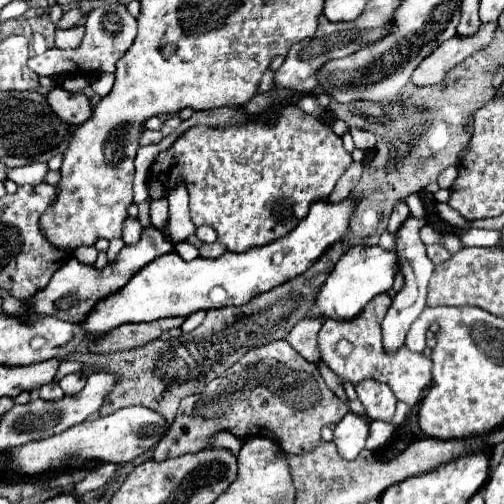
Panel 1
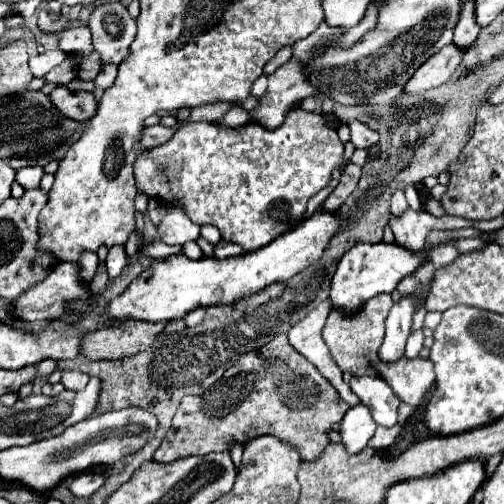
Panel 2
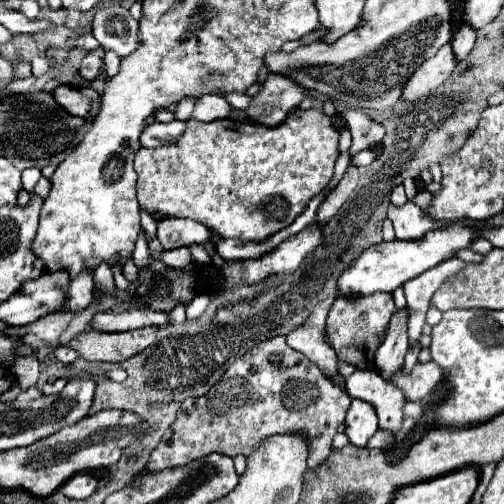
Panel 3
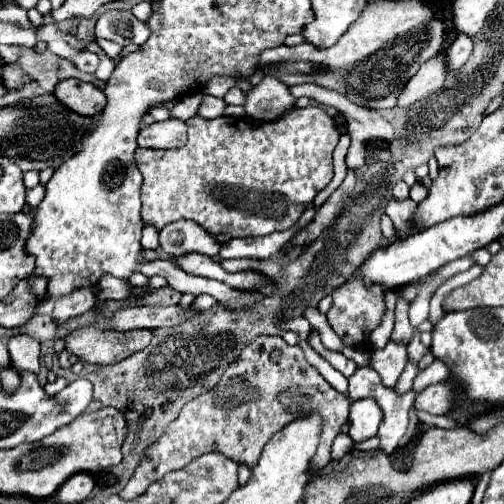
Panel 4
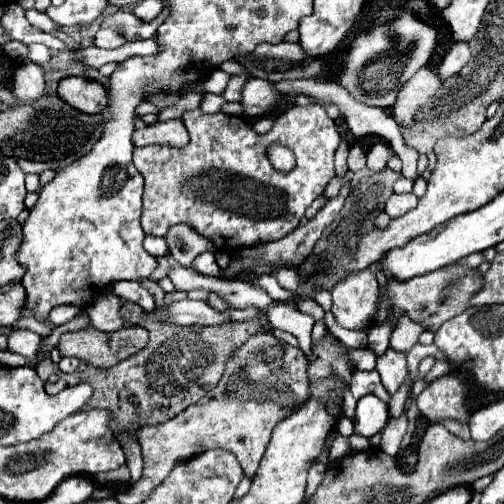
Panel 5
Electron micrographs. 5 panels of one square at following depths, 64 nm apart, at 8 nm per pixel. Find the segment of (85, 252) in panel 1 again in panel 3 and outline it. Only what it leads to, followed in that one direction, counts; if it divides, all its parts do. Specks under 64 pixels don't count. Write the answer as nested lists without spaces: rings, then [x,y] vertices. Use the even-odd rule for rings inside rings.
[[[82,270],[78,278],[72,280],[70,290],[68,290],[68,300],[62,304],[58,311],[76,312],[85,309],[90,304],[92,298],[92,288],[94,288],[94,272]]]

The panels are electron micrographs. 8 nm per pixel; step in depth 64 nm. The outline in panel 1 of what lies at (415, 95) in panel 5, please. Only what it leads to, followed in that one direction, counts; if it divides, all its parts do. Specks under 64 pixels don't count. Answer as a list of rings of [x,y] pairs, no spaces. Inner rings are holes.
[[[496,22],[480,24],[478,32],[472,36],[454,36],[440,44],[430,56],[426,56],[420,62],[420,68],[412,74],[412,82],[416,86],[430,86],[438,84],[448,70],[452,70],[456,64],[460,64],[470,54],[486,48],[496,34]]]

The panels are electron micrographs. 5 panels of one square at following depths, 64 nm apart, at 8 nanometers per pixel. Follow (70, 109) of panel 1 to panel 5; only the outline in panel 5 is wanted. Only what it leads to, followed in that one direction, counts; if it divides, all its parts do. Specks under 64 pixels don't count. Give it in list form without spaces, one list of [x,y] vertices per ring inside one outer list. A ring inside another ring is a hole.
[[[62,78],[58,84],[58,96],[84,114],[100,114],[108,106],[106,88],[88,78]]]

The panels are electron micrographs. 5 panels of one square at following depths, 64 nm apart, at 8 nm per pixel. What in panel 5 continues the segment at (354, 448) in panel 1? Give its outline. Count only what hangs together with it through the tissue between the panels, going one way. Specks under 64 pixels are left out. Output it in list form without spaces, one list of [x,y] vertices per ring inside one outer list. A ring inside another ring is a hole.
[[[364,396],[356,404],[354,414],[354,434],[372,438],[378,434],[388,420],[388,408],[376,396]]]

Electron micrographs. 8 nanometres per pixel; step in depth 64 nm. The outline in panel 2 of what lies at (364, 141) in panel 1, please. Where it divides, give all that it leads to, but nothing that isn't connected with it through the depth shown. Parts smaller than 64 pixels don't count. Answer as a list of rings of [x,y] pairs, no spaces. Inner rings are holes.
[[[352,120],[348,126],[350,126],[350,140],[356,148],[370,148],[378,142],[378,134],[368,126],[364,126],[362,122]]]

